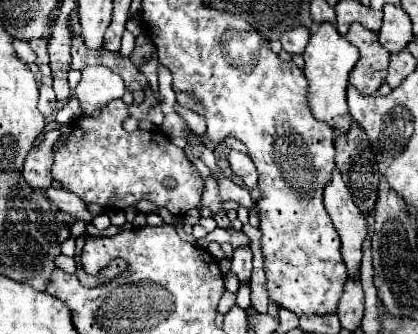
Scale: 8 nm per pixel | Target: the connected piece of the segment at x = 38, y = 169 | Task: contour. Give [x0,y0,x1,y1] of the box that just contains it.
[25,130,59,190]

